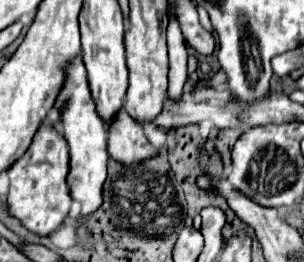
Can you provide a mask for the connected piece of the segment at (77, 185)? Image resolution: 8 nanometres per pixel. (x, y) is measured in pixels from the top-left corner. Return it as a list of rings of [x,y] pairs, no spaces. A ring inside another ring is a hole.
[[[74,58],[72,64],[66,68],[66,82],[60,92],[60,98],[56,102],[56,108],[60,110],[66,104],[66,110],[62,112],[62,130],[64,138],[70,148],[70,172],[68,172],[68,188],[72,200],[80,204],[80,216],[88,216],[96,212],[102,204],[102,188],[106,182],[106,164],[108,164],[108,152],[106,152],[106,126],[100,120],[96,106],[92,102],[88,80],[86,80],[86,68],[82,64],[82,58]]]

